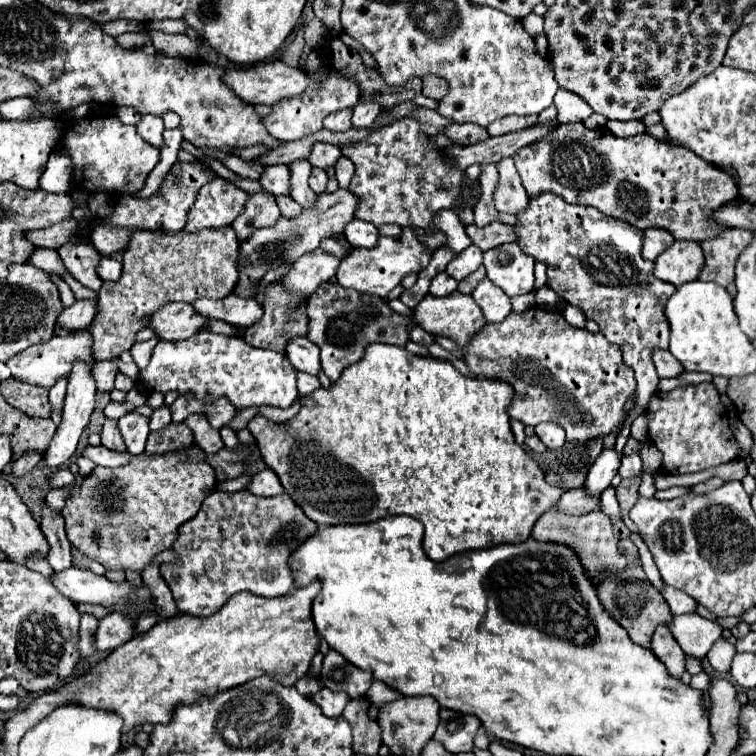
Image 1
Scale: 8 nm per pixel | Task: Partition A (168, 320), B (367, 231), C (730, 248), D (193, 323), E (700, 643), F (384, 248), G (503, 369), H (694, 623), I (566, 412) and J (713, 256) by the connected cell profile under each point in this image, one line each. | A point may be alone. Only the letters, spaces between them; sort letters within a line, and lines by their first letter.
A D
B
C J
E H
F
G I

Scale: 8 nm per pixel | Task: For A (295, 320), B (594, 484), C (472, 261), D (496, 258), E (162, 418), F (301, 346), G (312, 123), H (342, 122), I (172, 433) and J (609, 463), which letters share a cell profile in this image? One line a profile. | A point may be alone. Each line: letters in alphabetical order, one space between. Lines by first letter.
A
B J
C
D
E
F
G
H
I

